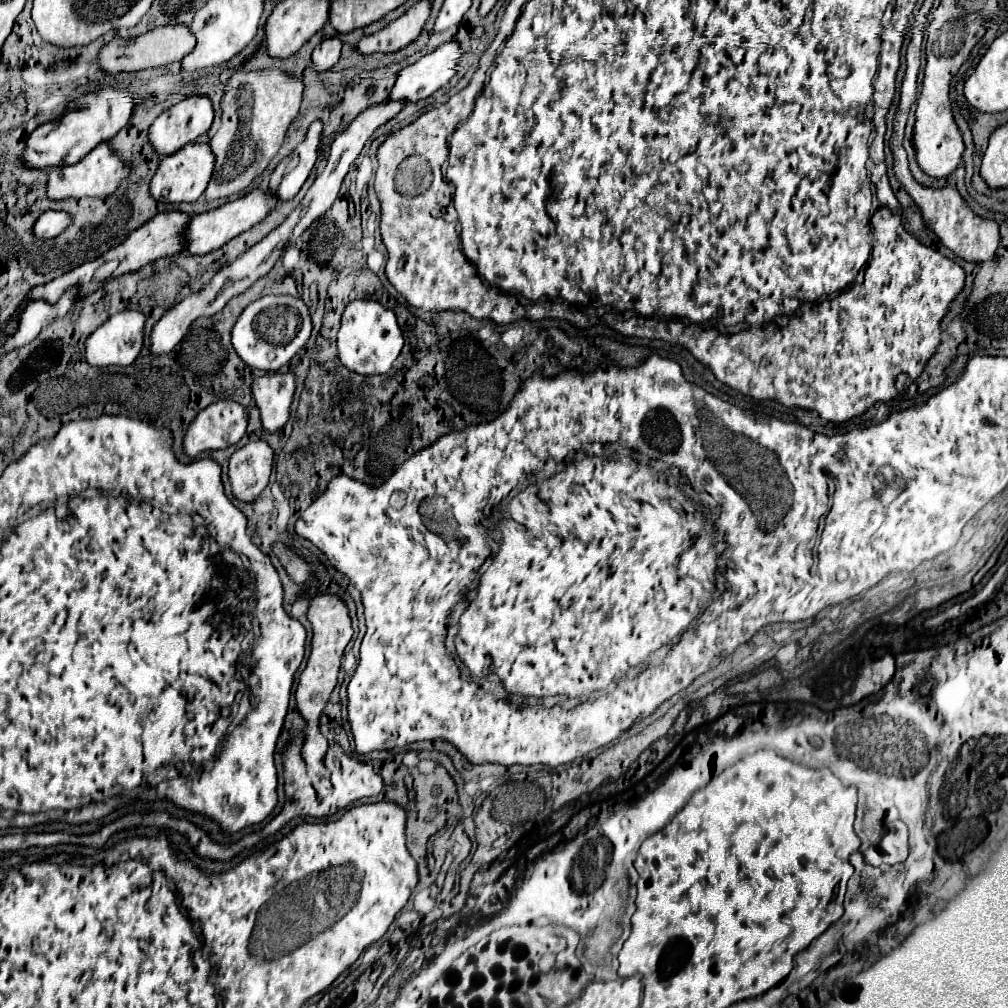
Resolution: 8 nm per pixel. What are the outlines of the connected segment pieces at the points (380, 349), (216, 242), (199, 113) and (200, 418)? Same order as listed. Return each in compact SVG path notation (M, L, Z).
M354 300L342 314L342 326L338 330L338 356L340 362L358 374L386 374L404 346L402 330L396 322L394 310L382 306L376 300Z
M262 188L252 190L250 194L236 198L216 210L208 210L202 214L194 214L188 222L188 230L186 230L186 252L188 254L208 254L216 248L220 248L222 244L226 244L228 240L232 240L236 234L242 234L244 230L252 228L254 224L258 224L260 220L264 220L264 216L276 208L276 198L268 192L264 192Z
M190 96L164 110L148 130L150 146L156 154L174 154L182 146L196 142L212 126L214 110L206 96Z
M218 400L204 408L190 424L184 436L188 456L198 456L204 450L218 450L236 444L248 426L248 410L232 400Z

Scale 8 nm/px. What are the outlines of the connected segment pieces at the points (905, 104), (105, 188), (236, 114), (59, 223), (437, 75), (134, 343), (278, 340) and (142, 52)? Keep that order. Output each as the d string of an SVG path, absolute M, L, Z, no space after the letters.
M906 56L906 74L902 80L902 88L900 88L900 102L898 102L898 110L894 116L894 134L890 140L890 148L892 148L892 156L894 156L894 174L898 178L898 182L902 184L902 188L914 198L916 206L922 212L922 218L926 222L928 228L934 230L934 234L940 238L940 242L950 248L954 254L958 254L960 258L980 264L986 260L992 260L996 254L996 248L1000 244L1000 232L998 232L998 224L992 220L984 220L980 216L976 216L968 204L964 202L964 198L960 196L960 192L952 186L946 188L924 188L922 184L918 184L910 170L908 170L908 160L906 160L906 152L902 148L902 138L904 138L904 126L906 126L906 118L908 118L908 110L912 106L912 102L916 100L916 78L918 78L918 68L920 68L920 56Z
M100 142L94 146L78 164L72 166L54 166L48 170L48 182L46 182L46 196L50 200L64 200L64 198L84 198L84 196L98 196L108 198L116 186L130 176L128 166L120 160L120 156L106 144Z
M280 70L236 72L224 86L222 126L210 140L216 156L212 178L206 186L206 200L230 198L258 178L278 154L290 122L296 118L302 100L302 80Z
M48 210L42 212L40 218L36 220L32 234L40 240L48 240L48 238L56 238L66 226L70 224L70 216L62 210Z
M456 42L438 46L434 52L426 54L416 64L400 70L396 84L388 94L388 100L418 102L428 98L454 76L458 58L460 46Z
M122 310L110 316L86 340L86 360L94 366L128 366L144 348L146 314Z
M264 296L248 304L232 330L232 344L238 356L252 368L276 372L304 348L312 332L312 318L306 302L298 296Z
M160 26L154 28L142 36L124 40L124 38L114 38L106 46L102 46L98 54L98 64L104 72L108 74L118 74L118 72L134 72L134 70L148 70L148 68L162 68L172 62L180 62L184 54L188 54L194 46L194 38L188 30L188 26Z

